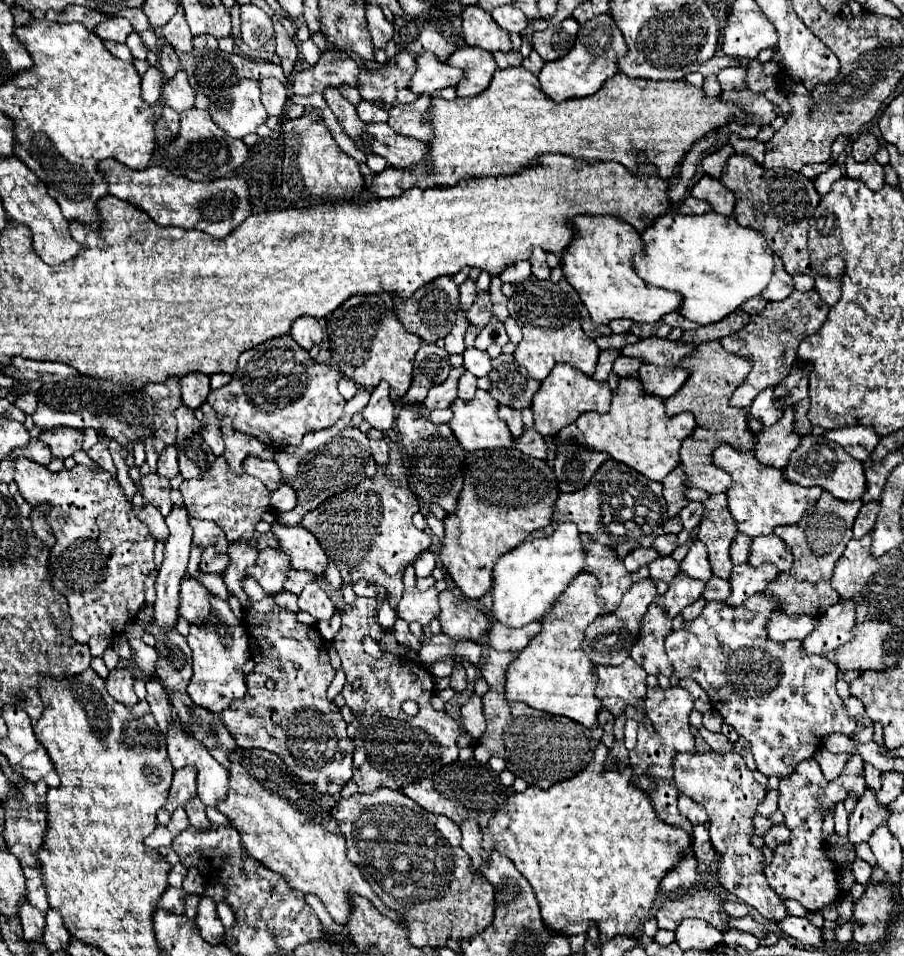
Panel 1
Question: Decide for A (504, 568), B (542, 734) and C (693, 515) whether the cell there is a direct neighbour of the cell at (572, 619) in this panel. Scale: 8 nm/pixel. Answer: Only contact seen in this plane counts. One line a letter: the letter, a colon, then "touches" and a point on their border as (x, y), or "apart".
A: touches (548, 611)
B: touches (537, 708)
C: apart

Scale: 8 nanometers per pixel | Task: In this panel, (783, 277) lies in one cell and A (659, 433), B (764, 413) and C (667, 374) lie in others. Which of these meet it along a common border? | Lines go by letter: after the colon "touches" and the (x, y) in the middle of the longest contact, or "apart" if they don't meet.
A: apart
B: apart
C: apart

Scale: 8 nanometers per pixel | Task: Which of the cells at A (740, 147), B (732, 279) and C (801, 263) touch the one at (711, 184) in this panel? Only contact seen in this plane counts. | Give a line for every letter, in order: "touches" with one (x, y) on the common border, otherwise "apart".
A: apart
B: touches (721, 212)
C: touches (732, 192)

